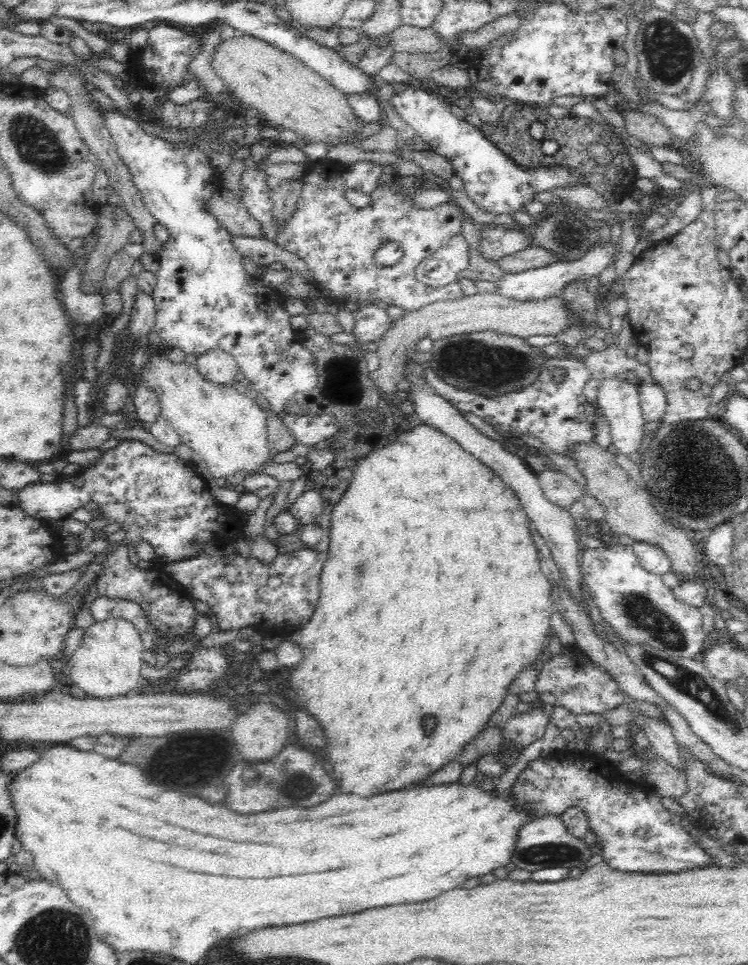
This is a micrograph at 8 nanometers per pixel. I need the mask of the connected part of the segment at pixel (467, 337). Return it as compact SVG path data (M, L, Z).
M485 330L470 334L456 334L439 338L430 350L432 358L426 366L432 367L436 375L448 385L466 390L479 396L496 398L510 392L526 391L536 382L540 367L548 356L528 345L522 337L504 334L495 330Z

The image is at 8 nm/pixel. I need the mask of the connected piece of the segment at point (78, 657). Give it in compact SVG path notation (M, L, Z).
M124 618L95 621L84 630L82 640L69 661L69 679L88 696L112 698L130 694L142 678L143 647L140 633Z

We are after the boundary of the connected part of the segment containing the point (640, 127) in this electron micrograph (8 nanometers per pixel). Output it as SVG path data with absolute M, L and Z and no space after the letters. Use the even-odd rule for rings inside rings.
M633 109L621 111L626 132L645 145L667 146L672 139L669 129L656 116Z

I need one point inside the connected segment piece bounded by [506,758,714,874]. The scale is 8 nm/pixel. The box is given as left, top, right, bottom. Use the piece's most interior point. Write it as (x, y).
(637, 834)

